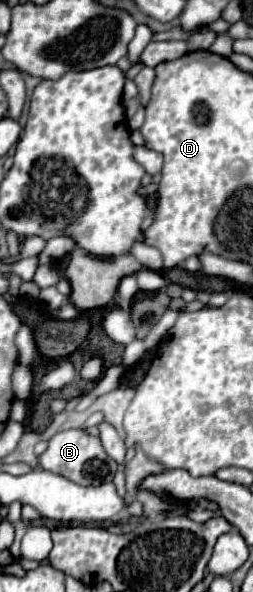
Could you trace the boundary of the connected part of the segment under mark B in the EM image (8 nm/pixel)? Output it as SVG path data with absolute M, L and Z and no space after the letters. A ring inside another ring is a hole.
M64 430L54 434L52 440L48 442L48 450L40 456L40 468L66 476L68 480L82 486L98 486L104 482L112 482L118 464L112 458L108 458L100 438L94 438L84 430Z

